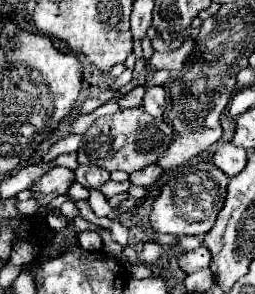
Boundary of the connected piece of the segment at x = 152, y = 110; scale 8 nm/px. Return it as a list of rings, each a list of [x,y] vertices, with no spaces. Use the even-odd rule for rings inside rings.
[[[164,85],[148,87],[146,89],[146,95],[144,95],[144,101],[142,101],[142,107],[152,117],[162,117],[164,111],[166,111],[166,105],[168,105],[168,97],[170,95],[168,95],[168,91],[166,91]]]

